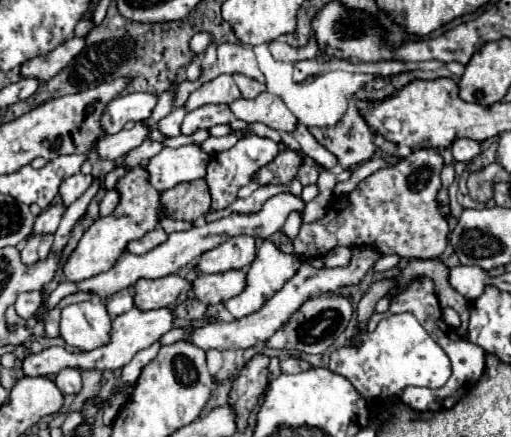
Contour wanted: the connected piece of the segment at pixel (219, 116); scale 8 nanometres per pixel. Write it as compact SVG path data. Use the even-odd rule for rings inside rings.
M207 104L207 106L201 106L193 112L189 112L183 120L183 126L181 126L181 132L183 134L193 134L197 130L207 130L215 124L229 124L233 118L229 106L225 104Z

